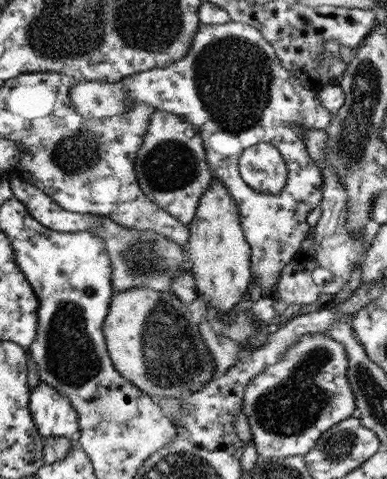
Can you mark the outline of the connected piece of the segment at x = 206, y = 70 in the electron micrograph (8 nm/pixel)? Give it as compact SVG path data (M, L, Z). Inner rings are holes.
M229 20L224 24L206 25L198 30L199 37L194 37L195 45L191 44L186 56L174 64L166 68L135 73L117 83L79 80L71 89L70 96L84 118L103 119L120 116L126 110L128 102L135 101L151 104L156 110L181 115L186 121L191 122L202 136L209 166L230 190L238 207L244 236L251 244L251 267L254 269L255 285L260 294L273 295L273 286L278 283L282 269L293 259L293 255L301 247L301 241L309 235L309 225L305 223L307 213L315 209L321 201L321 173L314 158L306 149L304 131L307 128L325 130L332 119L329 117L329 110L318 97L318 91L311 91L311 88L308 88L291 69L287 69L274 46L253 26L242 21ZM263 142L274 145L280 151L288 169L285 187L277 195L261 193L243 181L238 165L242 153L247 148Z

